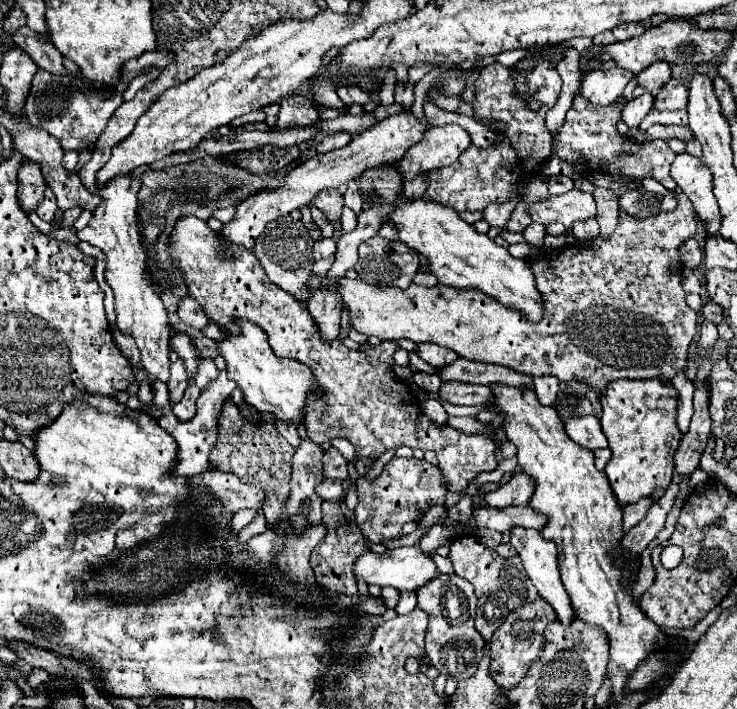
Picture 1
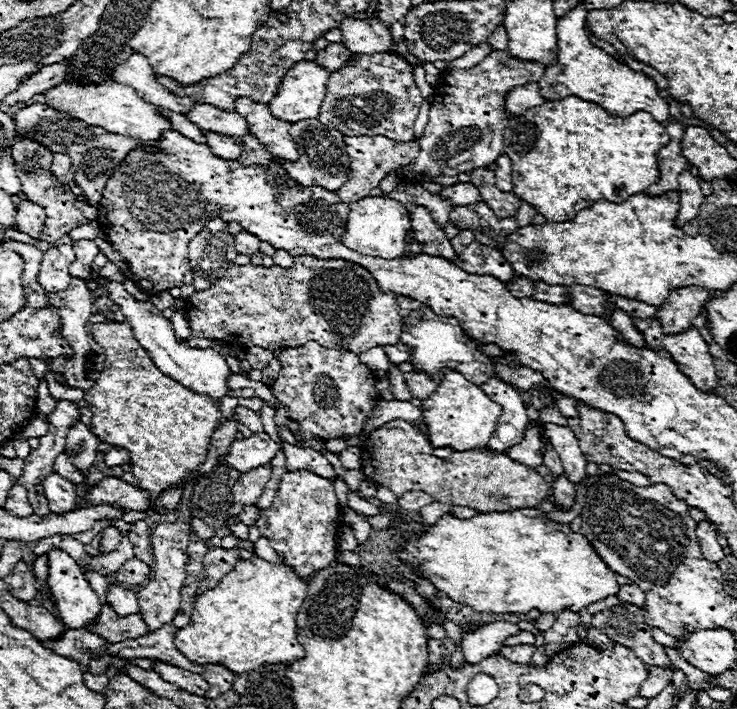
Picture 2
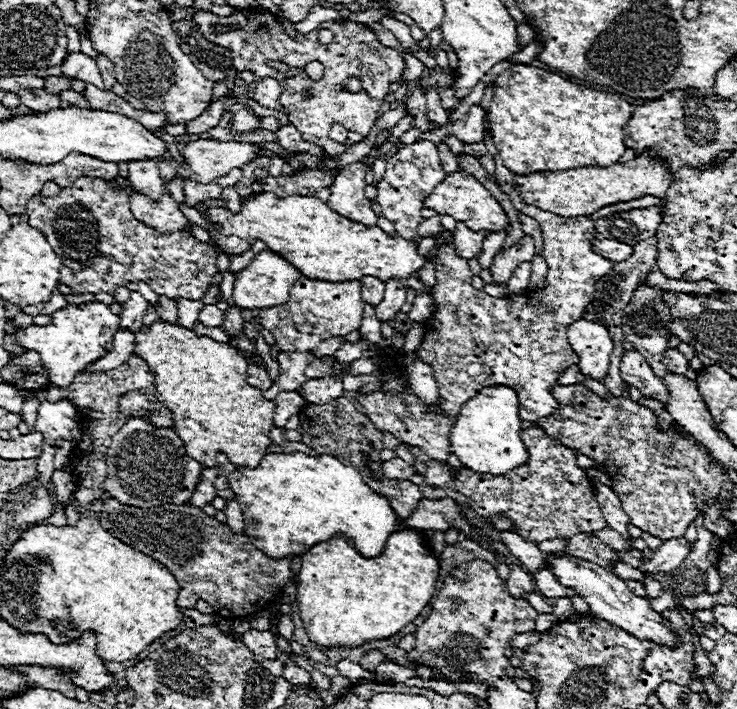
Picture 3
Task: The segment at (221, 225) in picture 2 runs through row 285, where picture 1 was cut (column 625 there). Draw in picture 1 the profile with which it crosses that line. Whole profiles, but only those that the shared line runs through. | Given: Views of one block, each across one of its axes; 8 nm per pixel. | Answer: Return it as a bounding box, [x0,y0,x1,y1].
[618,180,676,220]

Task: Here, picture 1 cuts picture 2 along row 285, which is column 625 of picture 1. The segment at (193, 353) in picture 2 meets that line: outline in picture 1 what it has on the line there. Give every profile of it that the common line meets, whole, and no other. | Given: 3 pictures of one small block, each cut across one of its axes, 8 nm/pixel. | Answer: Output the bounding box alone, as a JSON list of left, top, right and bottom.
[622,92,654,128]

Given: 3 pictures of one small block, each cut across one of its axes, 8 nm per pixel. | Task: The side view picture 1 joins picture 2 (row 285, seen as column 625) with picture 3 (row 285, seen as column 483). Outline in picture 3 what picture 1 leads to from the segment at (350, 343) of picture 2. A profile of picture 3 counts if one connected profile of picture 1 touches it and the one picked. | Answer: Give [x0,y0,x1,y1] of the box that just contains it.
[258,278,362,352]

